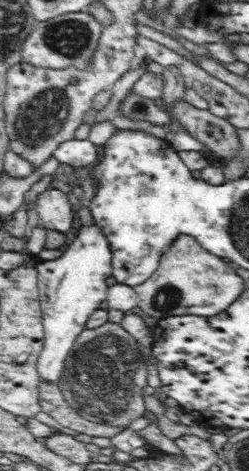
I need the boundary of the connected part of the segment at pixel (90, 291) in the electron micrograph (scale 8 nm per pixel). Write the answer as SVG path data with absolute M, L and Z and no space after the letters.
M96 224L82 226L60 257L38 262L37 278L45 337L36 370L40 380L46 381L47 385L57 384L61 379L68 351L74 346L76 337L85 329L90 315L100 309L100 303L107 299L109 287L106 280L113 272L111 263L110 245Z

